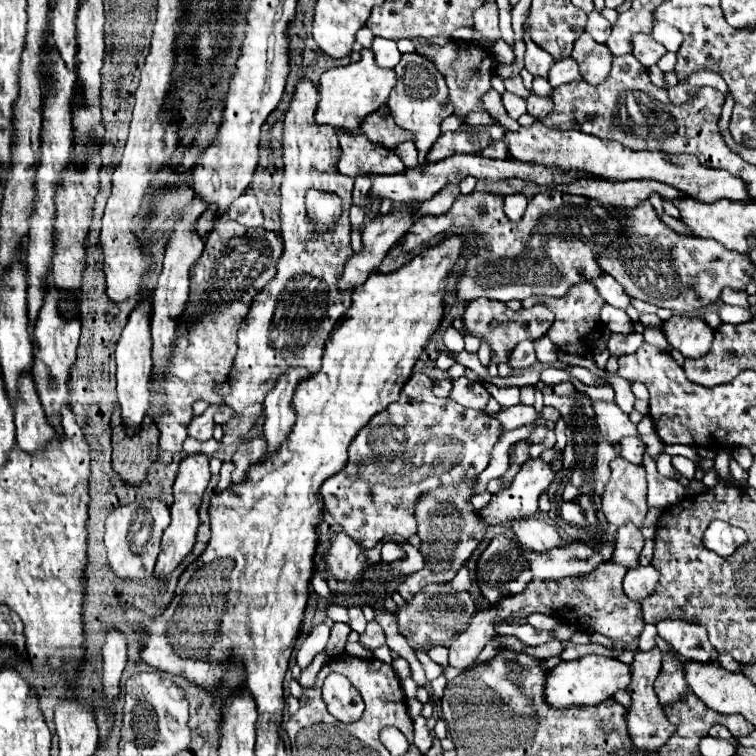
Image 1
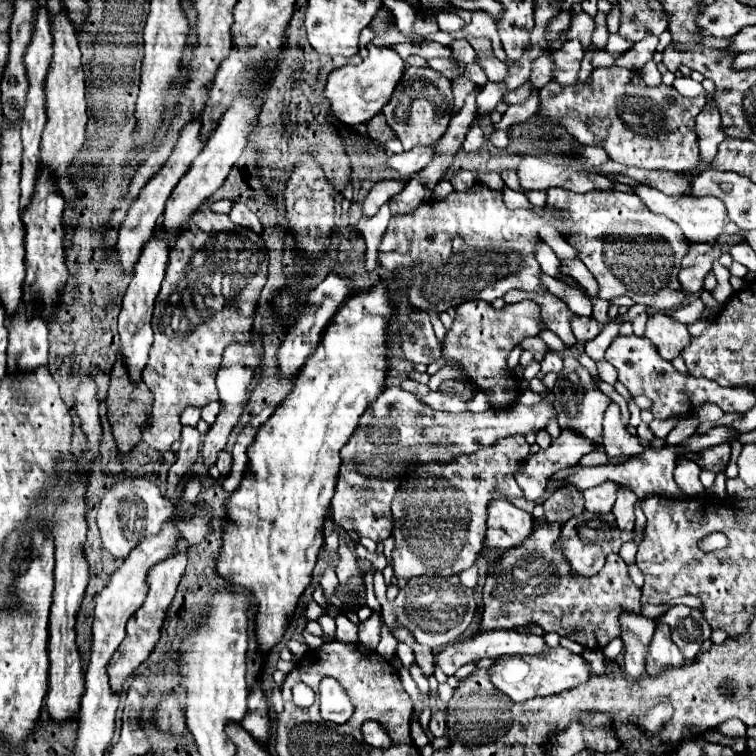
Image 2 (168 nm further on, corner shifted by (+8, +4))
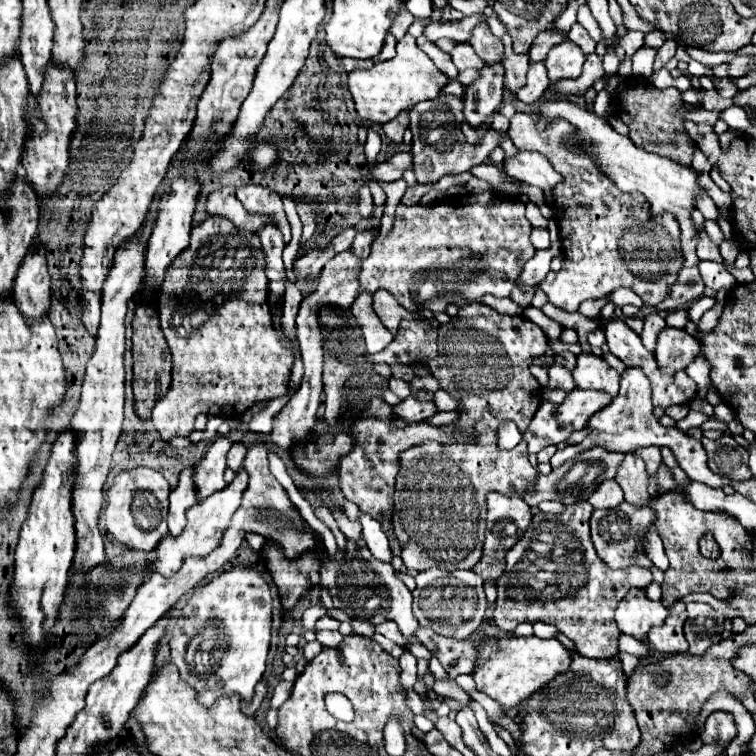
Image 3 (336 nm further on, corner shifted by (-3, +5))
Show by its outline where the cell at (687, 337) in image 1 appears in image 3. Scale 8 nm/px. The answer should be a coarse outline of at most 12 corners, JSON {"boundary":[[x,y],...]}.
{"boundary":[[665,326],[655,358],[667,378],[685,370],[699,342],[683,328]]}

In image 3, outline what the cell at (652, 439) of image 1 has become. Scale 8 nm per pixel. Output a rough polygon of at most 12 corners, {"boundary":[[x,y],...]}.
{"boundary":[[607,480],[587,498],[593,508],[615,508],[623,490]]}

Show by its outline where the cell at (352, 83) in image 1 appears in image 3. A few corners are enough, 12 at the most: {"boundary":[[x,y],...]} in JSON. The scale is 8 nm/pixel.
{"boundary":[[405,34],[397,56],[349,72],[361,120],[385,124],[447,76]]}

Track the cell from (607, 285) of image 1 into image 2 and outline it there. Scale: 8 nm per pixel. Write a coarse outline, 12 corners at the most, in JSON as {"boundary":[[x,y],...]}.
{"boundary":[[546,243],[536,245],[536,261],[546,275],[558,277],[560,261]]}

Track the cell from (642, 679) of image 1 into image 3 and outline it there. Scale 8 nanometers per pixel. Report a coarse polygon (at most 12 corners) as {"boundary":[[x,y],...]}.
{"boundary":[[633,588],[615,620],[623,634],[647,640],[667,608]]}

